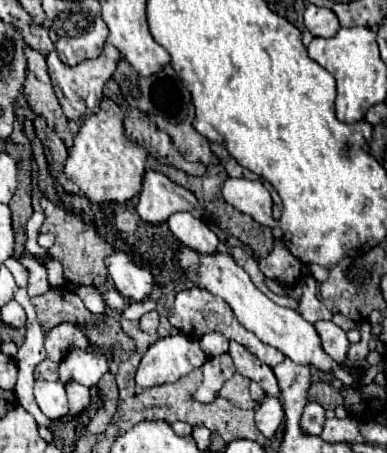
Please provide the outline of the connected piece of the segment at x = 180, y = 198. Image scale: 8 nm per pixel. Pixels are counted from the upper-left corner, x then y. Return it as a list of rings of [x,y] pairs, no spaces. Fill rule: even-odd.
[[[147,170],[143,176],[143,190],[139,194],[137,212],[145,222],[165,222],[175,212],[193,212],[201,218],[203,208],[193,192],[171,182],[165,174]]]

